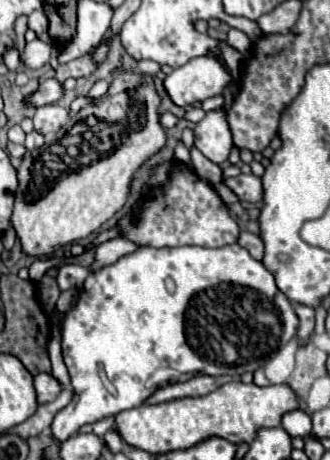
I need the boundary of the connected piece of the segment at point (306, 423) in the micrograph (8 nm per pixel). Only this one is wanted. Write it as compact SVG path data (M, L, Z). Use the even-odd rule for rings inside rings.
M294 410L294 412L284 414L284 418L282 418L282 428L284 428L292 438L296 438L296 436L306 438L306 436L310 436L312 420L310 420L310 416L308 416L304 410Z

